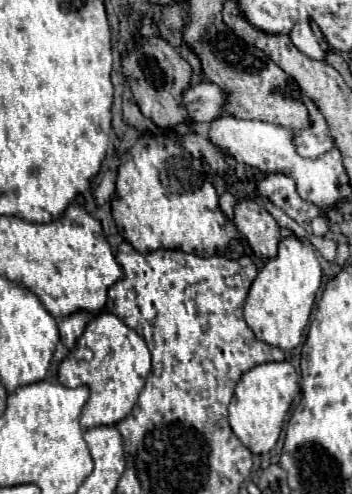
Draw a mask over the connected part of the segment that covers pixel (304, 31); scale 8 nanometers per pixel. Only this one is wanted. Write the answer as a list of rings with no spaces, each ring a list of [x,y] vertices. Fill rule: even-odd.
[[[307,22],[295,24],[295,28],[291,30],[289,36],[303,54],[307,54],[309,58],[315,58],[315,60],[323,60],[323,50],[319,46],[319,40],[317,40],[317,36],[313,34],[313,28]]]

